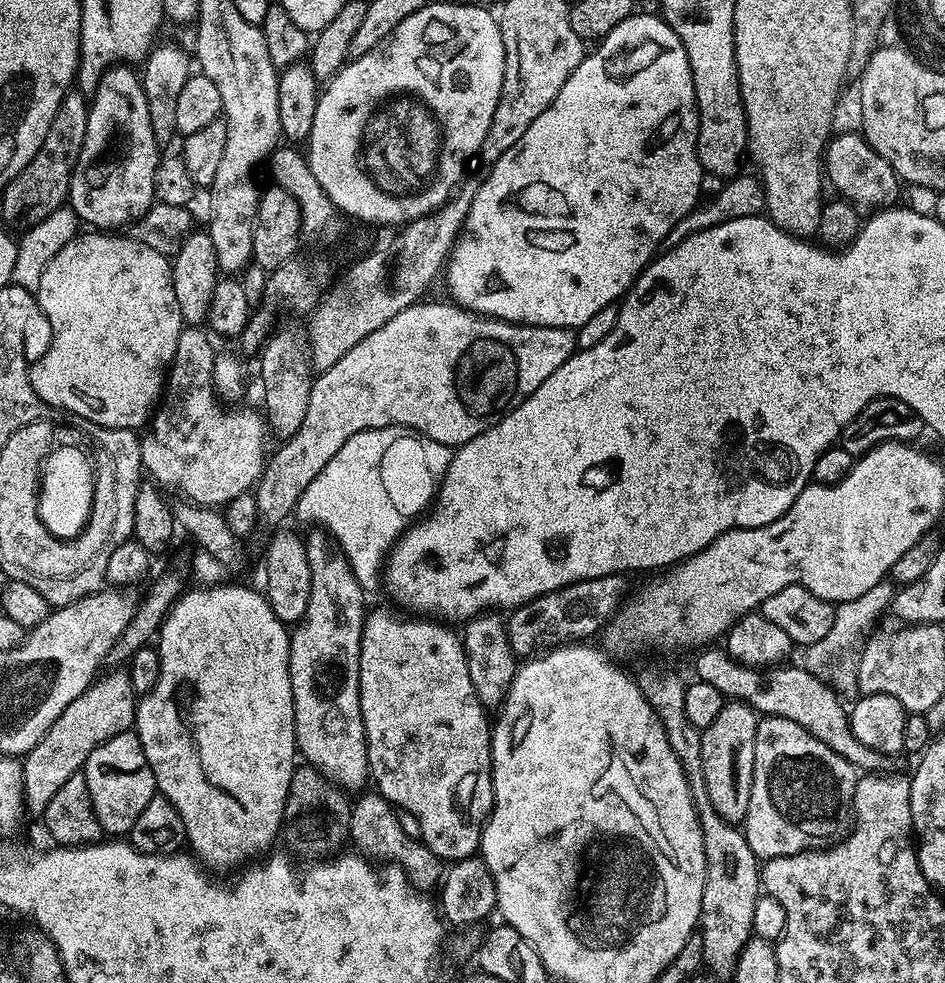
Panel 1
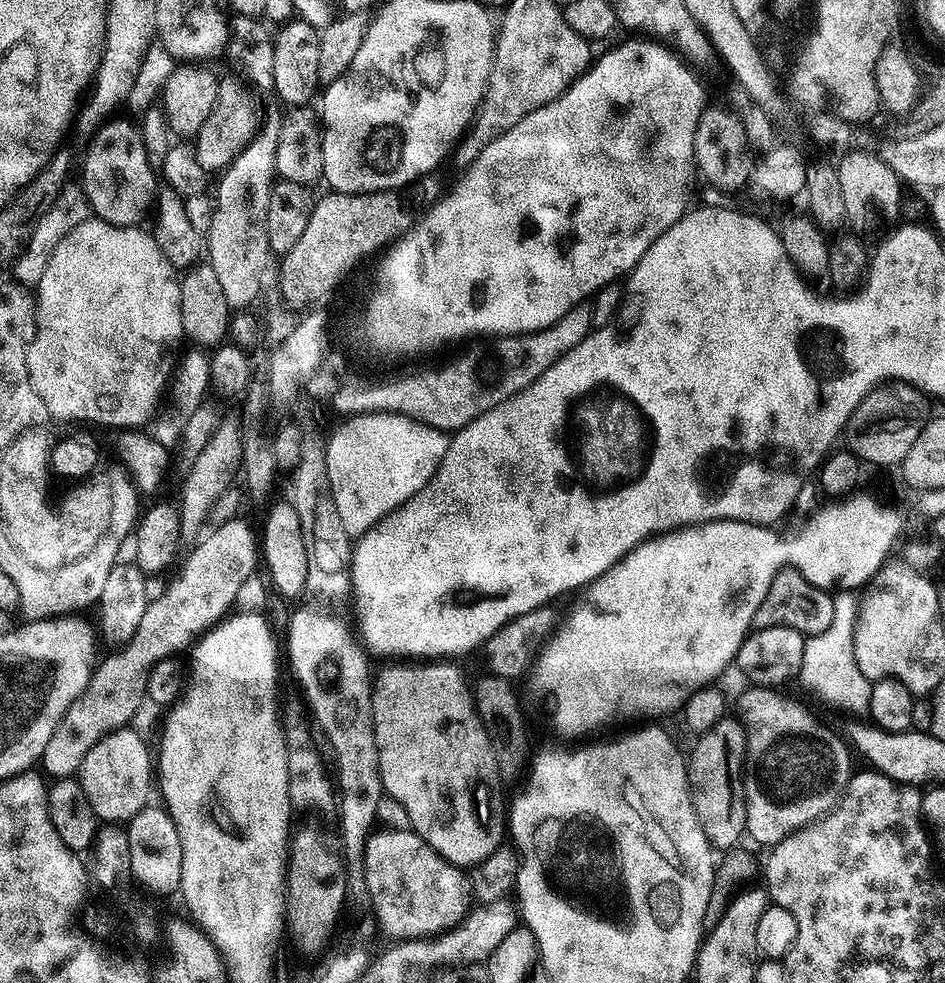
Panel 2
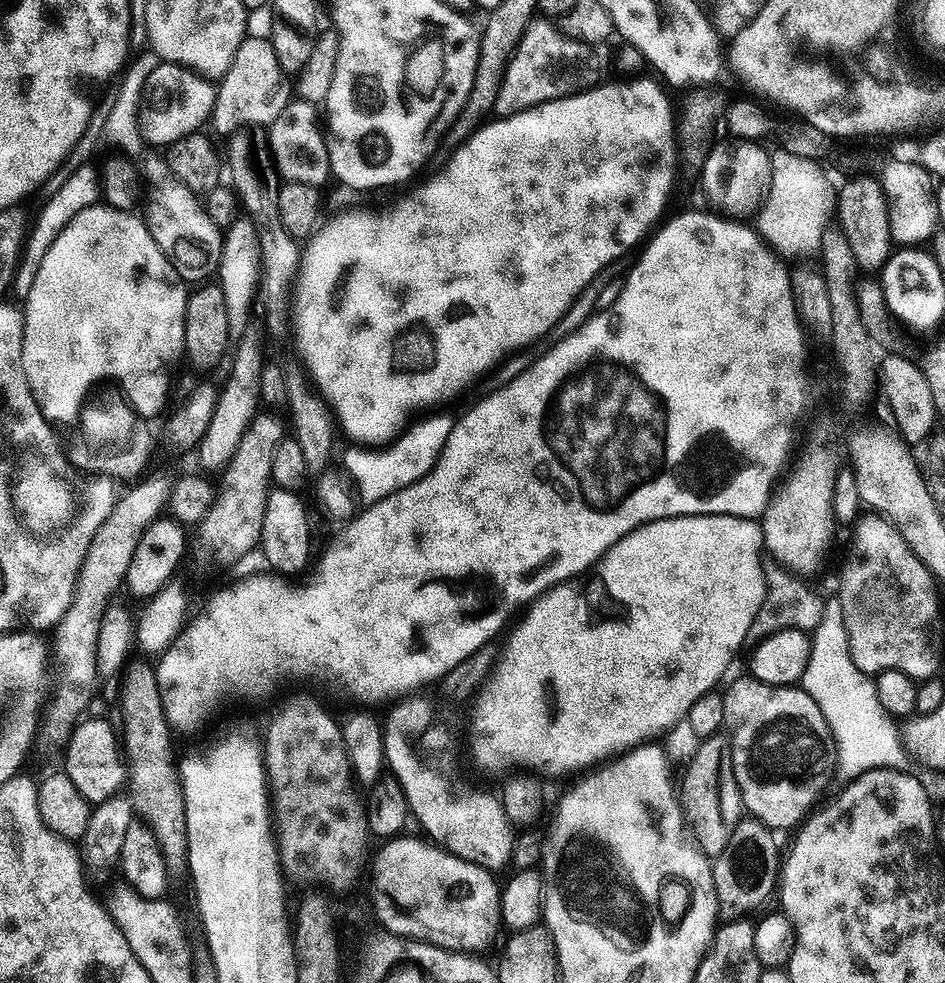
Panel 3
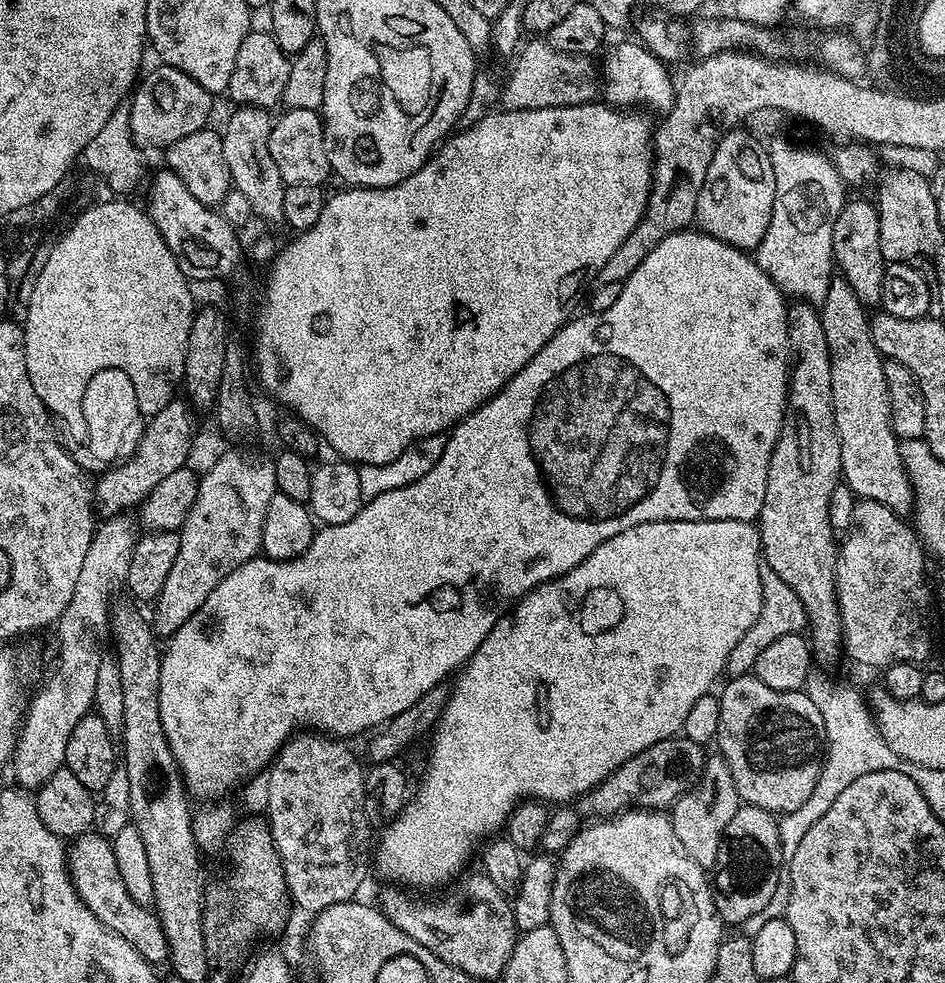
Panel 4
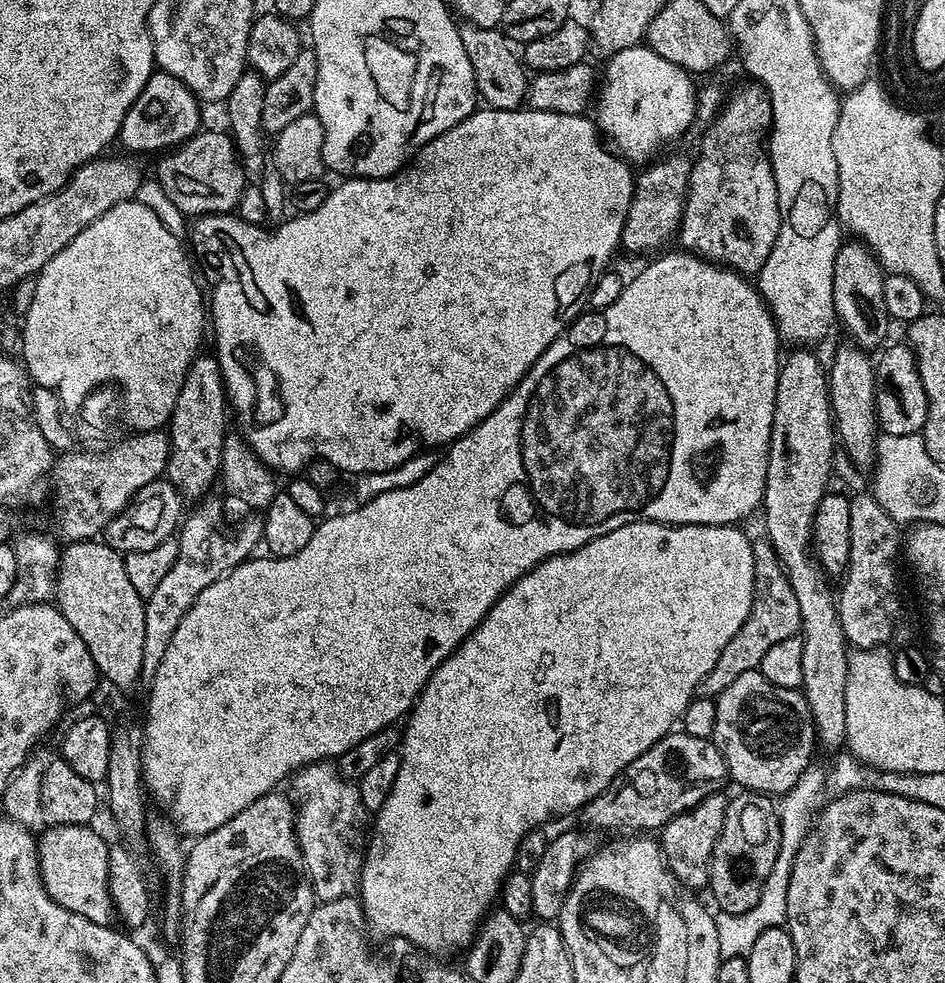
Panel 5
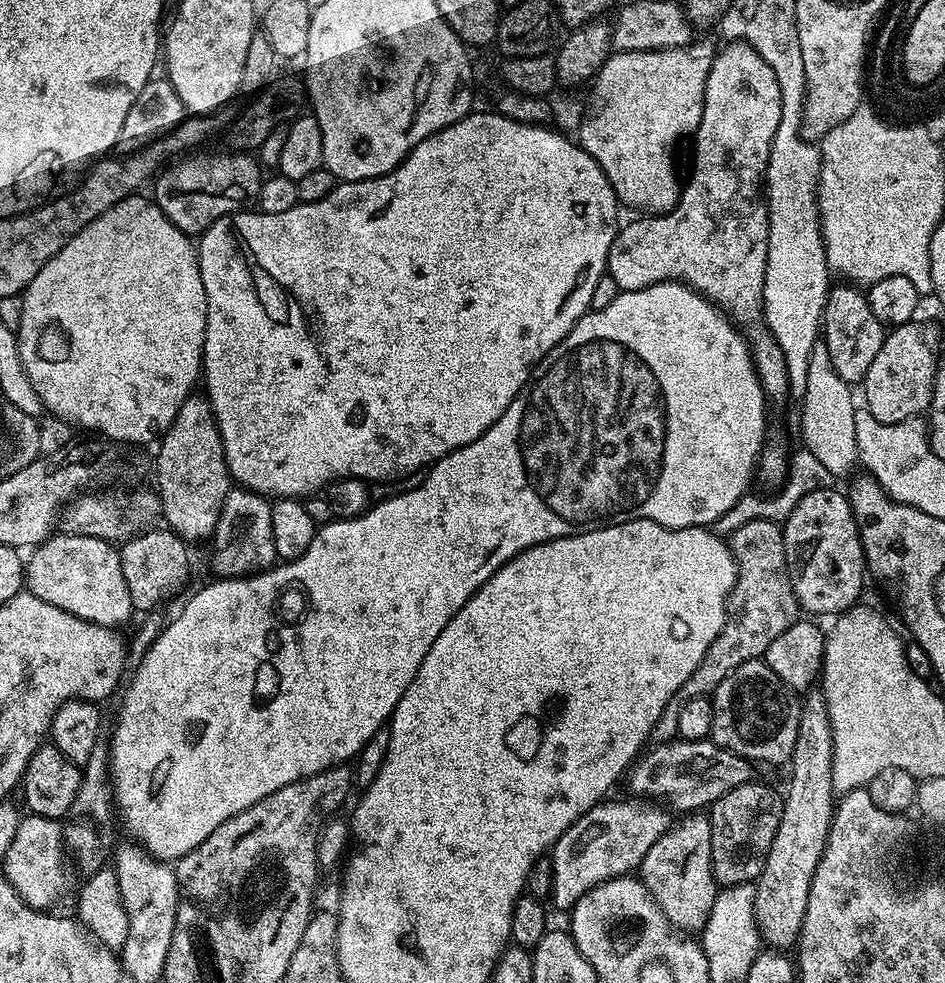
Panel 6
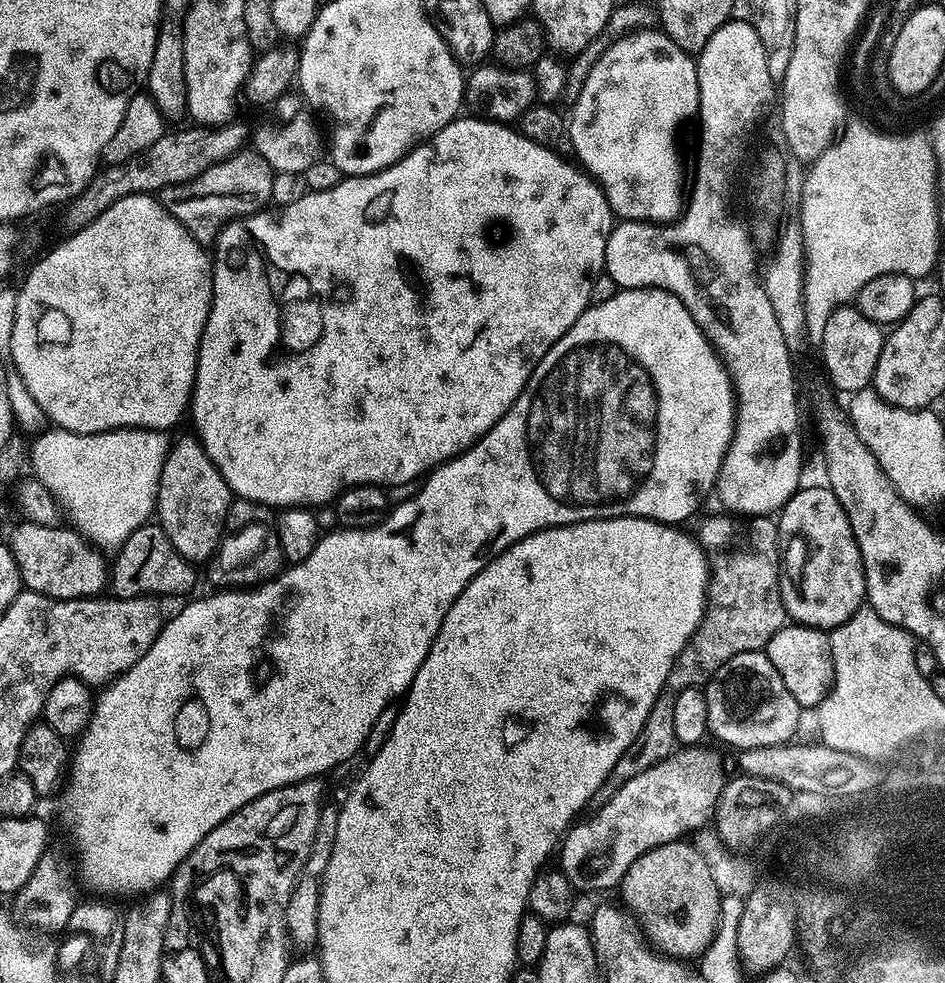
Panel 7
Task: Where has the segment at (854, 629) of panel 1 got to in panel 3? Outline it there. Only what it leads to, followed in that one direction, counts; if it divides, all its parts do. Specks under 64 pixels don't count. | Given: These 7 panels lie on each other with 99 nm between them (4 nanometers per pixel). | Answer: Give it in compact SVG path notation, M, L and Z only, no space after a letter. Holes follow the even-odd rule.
M839 599L824 600L822 622L811 633L812 649L799 687L804 689L826 718L836 744L836 775L842 782L856 780L874 768L911 769L897 721L880 709L875 679L854 666Z

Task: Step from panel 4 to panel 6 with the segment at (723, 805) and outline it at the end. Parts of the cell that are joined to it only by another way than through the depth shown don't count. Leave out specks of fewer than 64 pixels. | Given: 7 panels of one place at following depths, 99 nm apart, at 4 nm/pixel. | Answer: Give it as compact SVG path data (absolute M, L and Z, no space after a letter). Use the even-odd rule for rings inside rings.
M700 814L685 820L688 821L677 828L676 825L669 827L656 839L654 846L646 850L638 869L638 878L673 928L684 934L696 934L703 928L714 906L718 883L712 870L710 820Z

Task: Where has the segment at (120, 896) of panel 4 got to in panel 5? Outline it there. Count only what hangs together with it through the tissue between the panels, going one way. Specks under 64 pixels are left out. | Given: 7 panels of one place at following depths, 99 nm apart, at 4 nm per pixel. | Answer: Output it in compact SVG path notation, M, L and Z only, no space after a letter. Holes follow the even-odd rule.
M82 824L47 827L37 841L38 867L45 890L66 910L82 914L90 922L111 925L114 920L109 886L109 843Z

